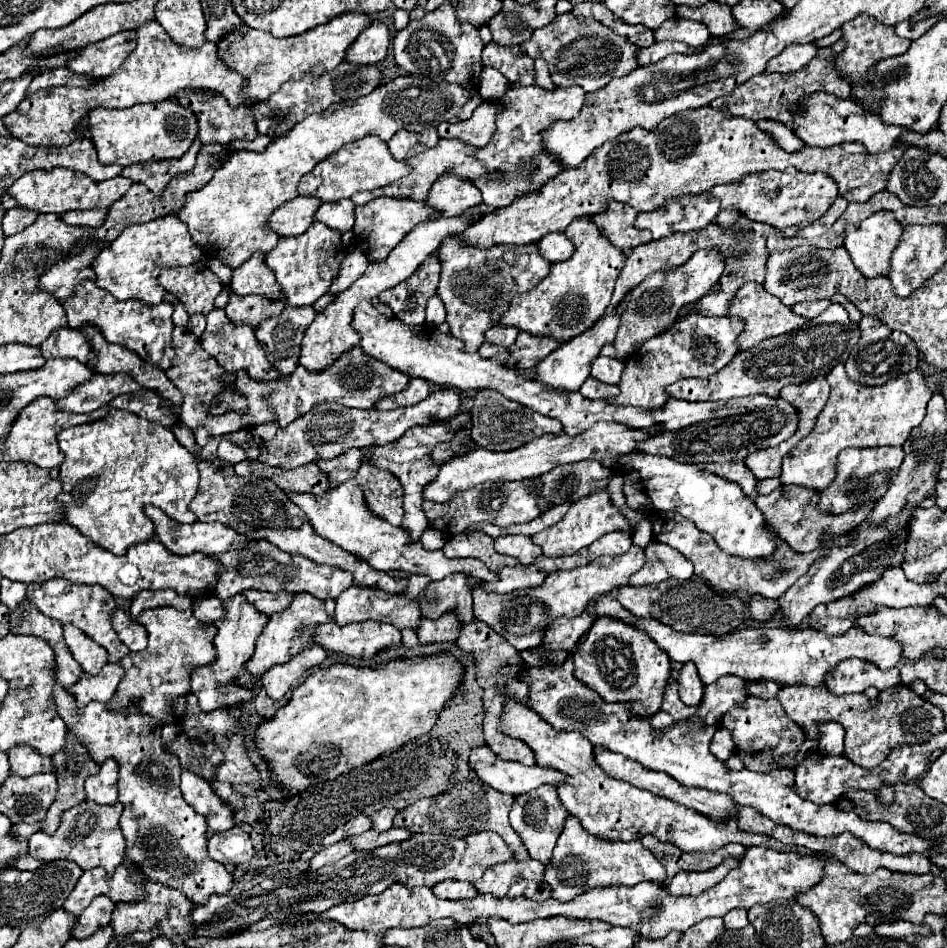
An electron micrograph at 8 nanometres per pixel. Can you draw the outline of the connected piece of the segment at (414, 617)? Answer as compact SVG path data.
M408 576L408 588L406 596L386 596L386 592L378 592L378 588L354 588L350 586L336 598L336 612L334 612L334 622L338 626L352 624L352 622L366 622L366 620L378 620L378 622L388 622L396 626L398 630L416 630L420 626L420 612L418 604L414 604L414 598L422 588L430 582L426 576Z

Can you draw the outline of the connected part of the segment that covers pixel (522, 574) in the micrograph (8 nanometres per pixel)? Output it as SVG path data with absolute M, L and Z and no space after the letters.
M514 566L514 568L504 568L502 572L498 572L498 580L494 584L482 584L482 580L470 580L470 586L480 584L482 588L488 588L488 592L498 592L498 594L508 594L514 590L522 590L522 588L534 588L540 586L544 580L548 578L548 572L538 570L536 566Z

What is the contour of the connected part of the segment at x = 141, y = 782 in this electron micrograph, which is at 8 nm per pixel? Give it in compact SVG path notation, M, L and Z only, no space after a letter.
M58 684L54 686L54 698L58 714L86 744L94 762L102 764L114 758L120 764L118 790L124 804L120 828L126 838L126 858L142 870L146 880L176 888L194 904L206 904L212 894L226 894L232 888L232 874L208 856L206 820L182 798L182 768L178 758L162 748L162 726L136 706L120 712L112 712L102 702L92 702L92 708L76 708L74 696Z

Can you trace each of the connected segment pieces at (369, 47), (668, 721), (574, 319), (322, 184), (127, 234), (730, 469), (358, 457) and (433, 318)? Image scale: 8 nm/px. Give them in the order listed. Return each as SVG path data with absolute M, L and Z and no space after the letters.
M374 20L374 24L370 24L370 28L366 28L366 32L362 32L362 36L358 36L358 40L348 48L346 60L354 64L376 64L386 58L388 46L390 46L388 26Z
M656 712L652 718L650 718L650 726L658 732L658 734L662 734L662 732L666 732L668 728L672 728L676 724L676 720L670 716L670 714L666 714L666 712Z
M574 220L574 224L566 230L566 236L572 238L576 248L572 258L552 264L550 274L536 288L514 296L510 312L500 320L502 326L516 326L532 336L550 336L566 342L580 336L600 320L610 304L618 274L626 264L626 254L614 248L610 240L606 240L604 248L604 236L594 224L590 224L590 220Z
M368 136L368 138L362 138L354 144L348 144L336 150L332 156L328 156L318 166L314 166L314 170L308 172L300 180L298 190L302 196L316 196L322 202L336 202L342 198L350 198L352 194L362 192L362 190L374 190L374 188L388 186L408 176L410 172L412 168L406 162L400 162L390 154L386 142L378 140L376 136Z
M172 214L166 218L150 220L146 224L132 224L130 228L124 228L124 232L98 254L92 268L96 272L98 288L104 288L116 300L160 304L164 298L164 288L158 284L158 276L162 268L182 266L182 256L184 266L192 264L190 258L194 258L194 264L204 260L204 252L194 244L188 226L176 214Z
M724 462L724 464L702 464L700 466L702 470L708 470L708 472L714 472L722 478L728 478L732 482L736 482L744 492L746 496L750 496L752 500L758 498L758 480L756 476L746 468L744 462Z
M350 450L334 460L318 460L318 468L322 468L322 472L328 474L332 488L354 478L360 464L362 464L362 452L358 450Z
M432 296L428 300L428 306L426 306L426 322L428 324L442 324L446 320L446 308L444 308L444 302L438 298L438 296Z

